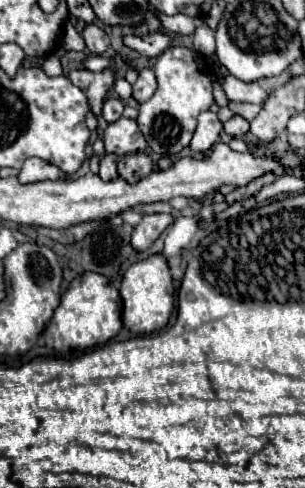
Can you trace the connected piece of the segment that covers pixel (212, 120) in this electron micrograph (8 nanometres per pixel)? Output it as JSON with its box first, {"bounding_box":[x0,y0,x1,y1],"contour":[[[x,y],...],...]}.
{"bounding_box":[190,111,222,151],"contour":[[[202,111],[198,115],[198,127],[194,131],[194,137],[190,141],[192,151],[208,151],[220,137],[222,123],[216,113],[212,111]]]}

